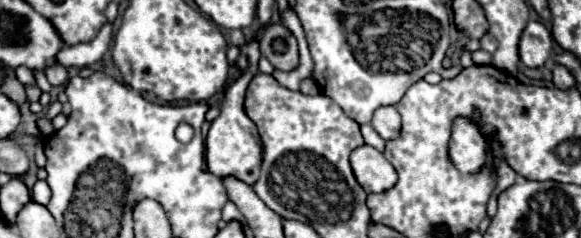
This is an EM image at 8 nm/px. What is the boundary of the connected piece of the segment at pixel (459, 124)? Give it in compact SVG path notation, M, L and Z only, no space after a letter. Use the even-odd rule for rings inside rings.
M458 118L450 138L450 158L460 172L472 174L484 166L484 138L468 118Z

